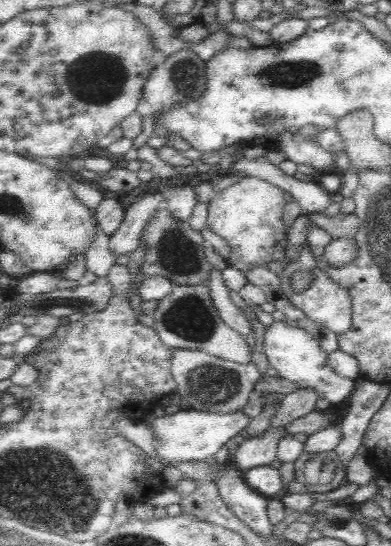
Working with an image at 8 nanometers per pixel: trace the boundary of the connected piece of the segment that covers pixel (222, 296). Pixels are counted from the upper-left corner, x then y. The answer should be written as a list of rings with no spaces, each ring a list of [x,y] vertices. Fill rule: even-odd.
[[[212,265],[212,270],[210,270],[210,274],[208,274],[206,284],[210,289],[214,306],[216,306],[220,318],[222,318],[230,328],[239,332],[246,339],[252,336],[254,332],[248,319],[244,316],[244,313],[240,311],[240,308],[228,297],[228,292],[224,287],[225,283],[222,281],[222,270],[216,269],[216,267]]]

